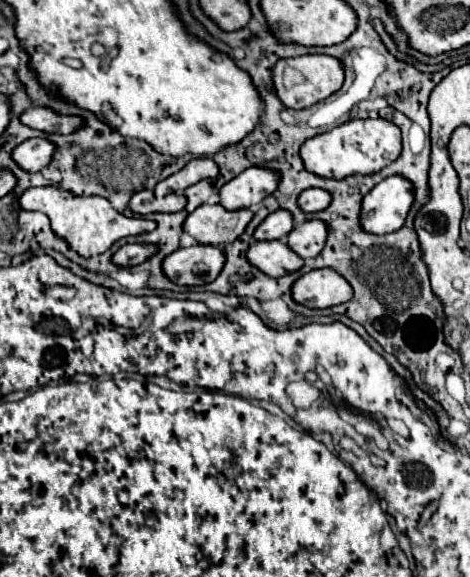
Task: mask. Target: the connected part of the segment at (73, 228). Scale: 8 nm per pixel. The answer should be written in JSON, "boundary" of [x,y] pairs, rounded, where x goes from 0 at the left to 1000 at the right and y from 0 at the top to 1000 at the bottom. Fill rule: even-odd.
{"boundary":[[[68,324],[43,338],[43,359],[51,366],[85,366],[106,380],[111,400],[132,411],[153,435],[170,445],[200,445],[234,432],[251,414],[328,400],[328,383],[306,383],[302,376],[264,376],[226,352],[217,341],[157,341],[123,324]]]}

